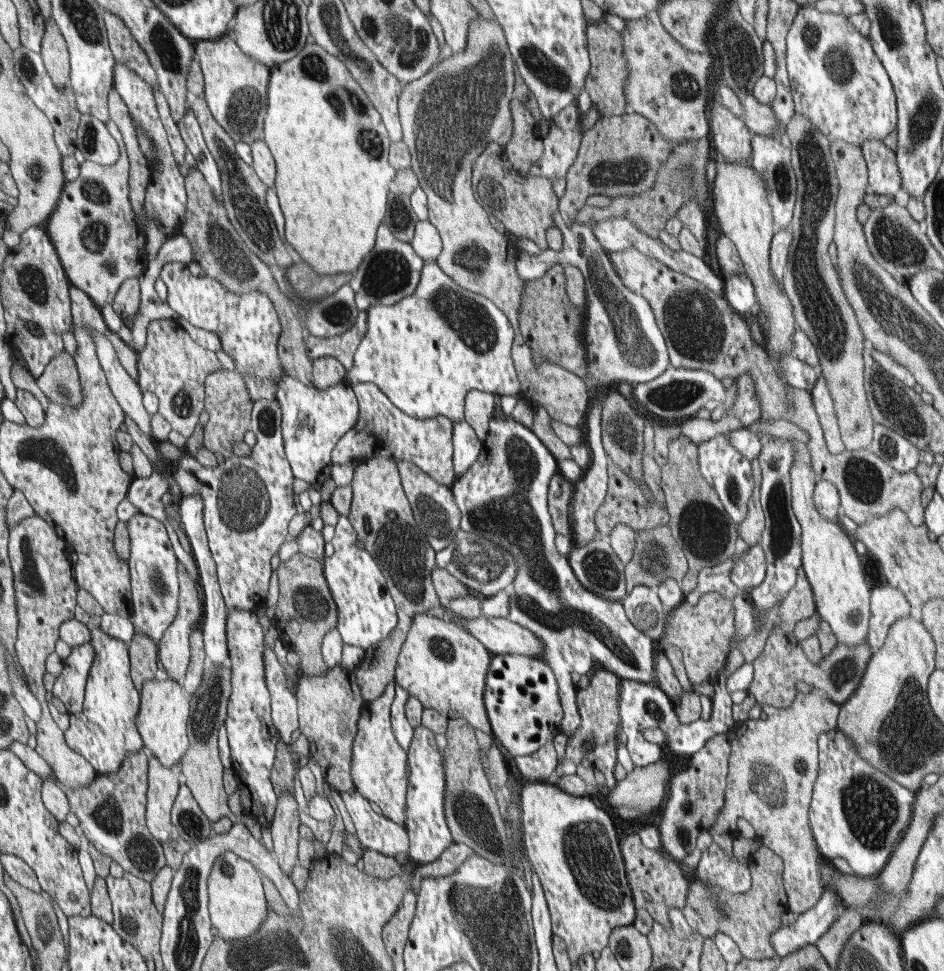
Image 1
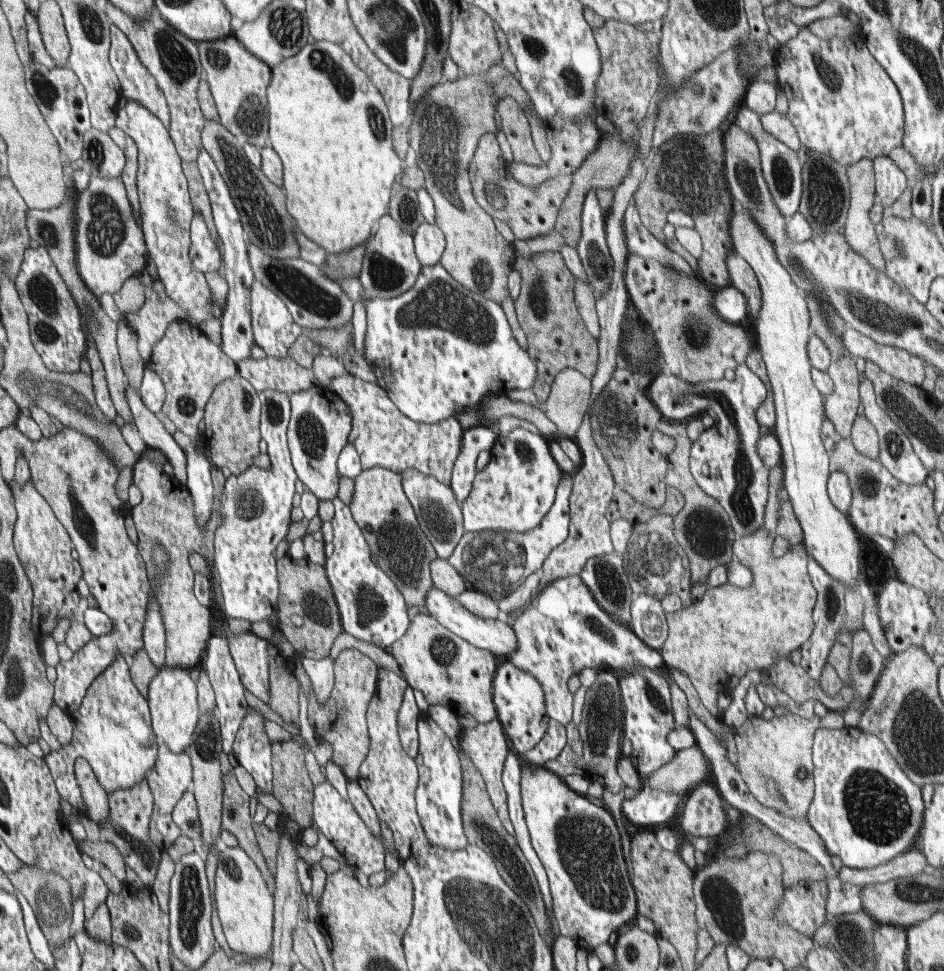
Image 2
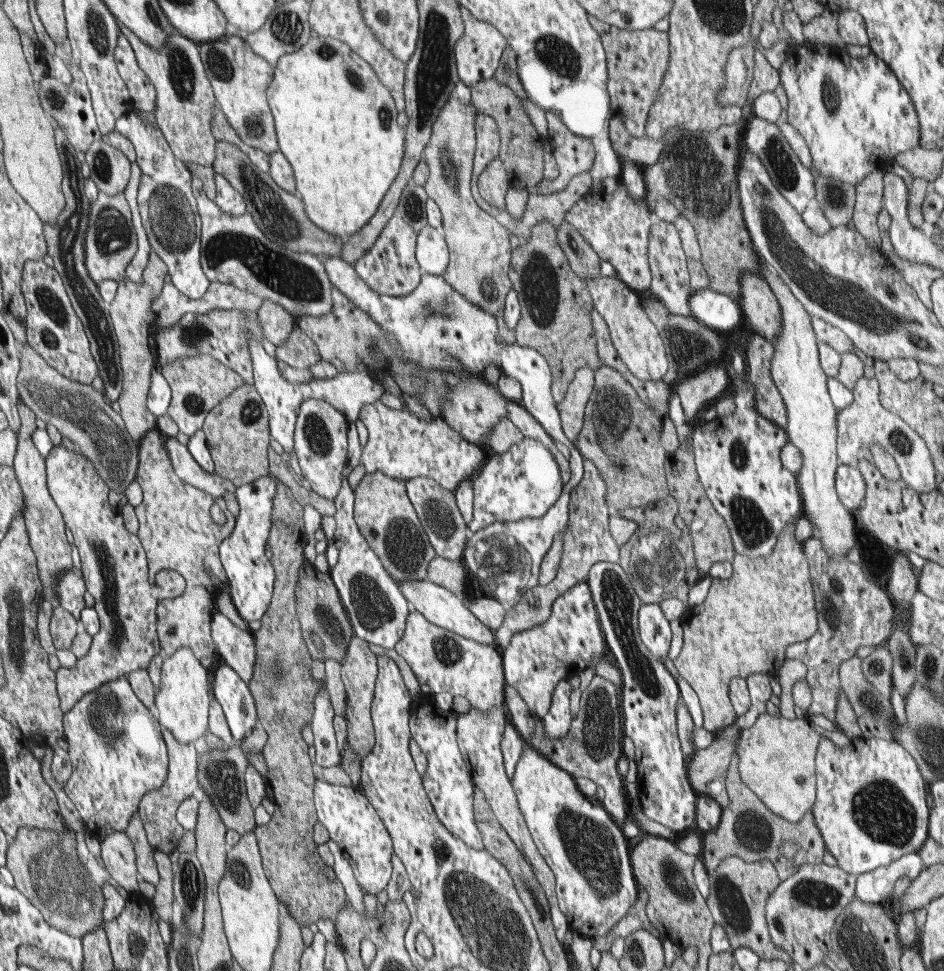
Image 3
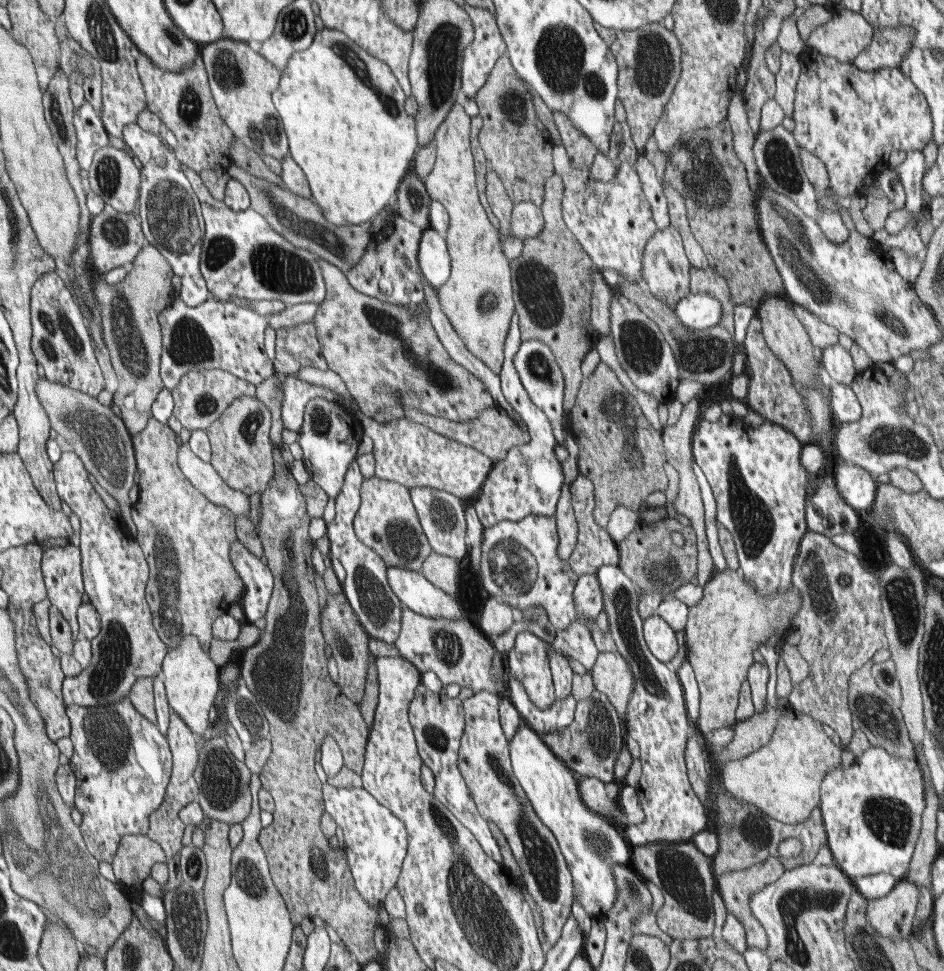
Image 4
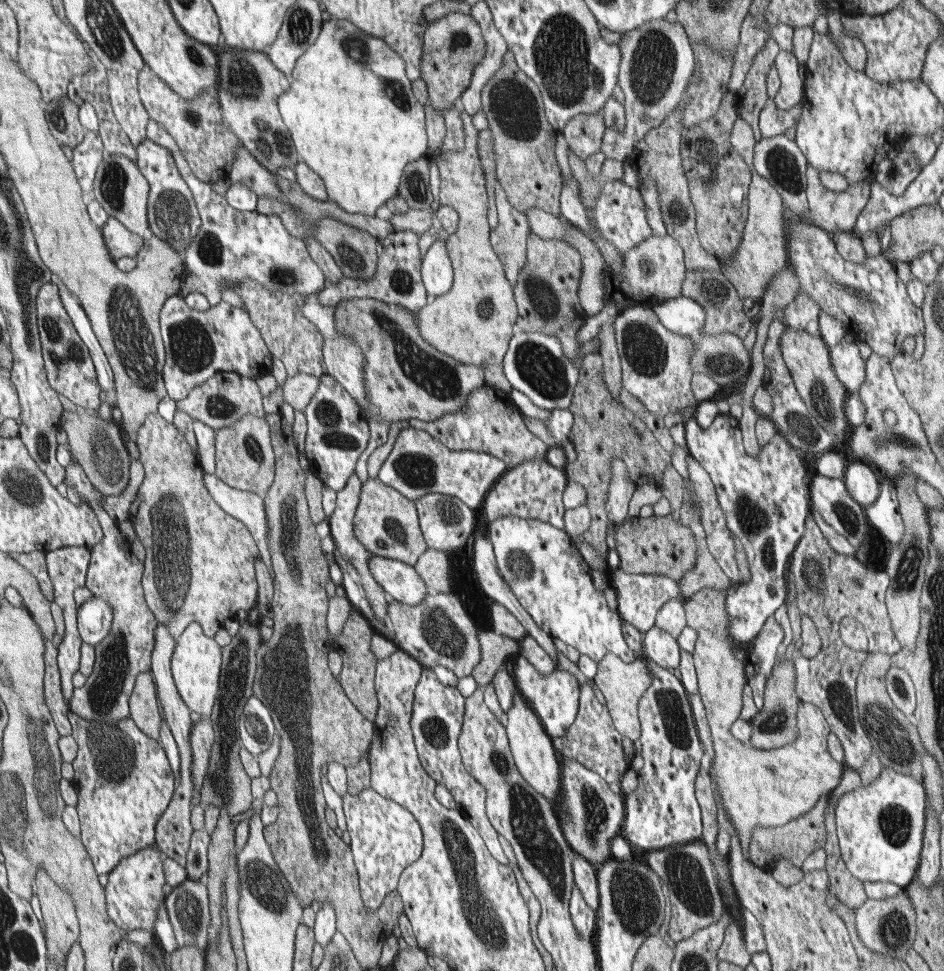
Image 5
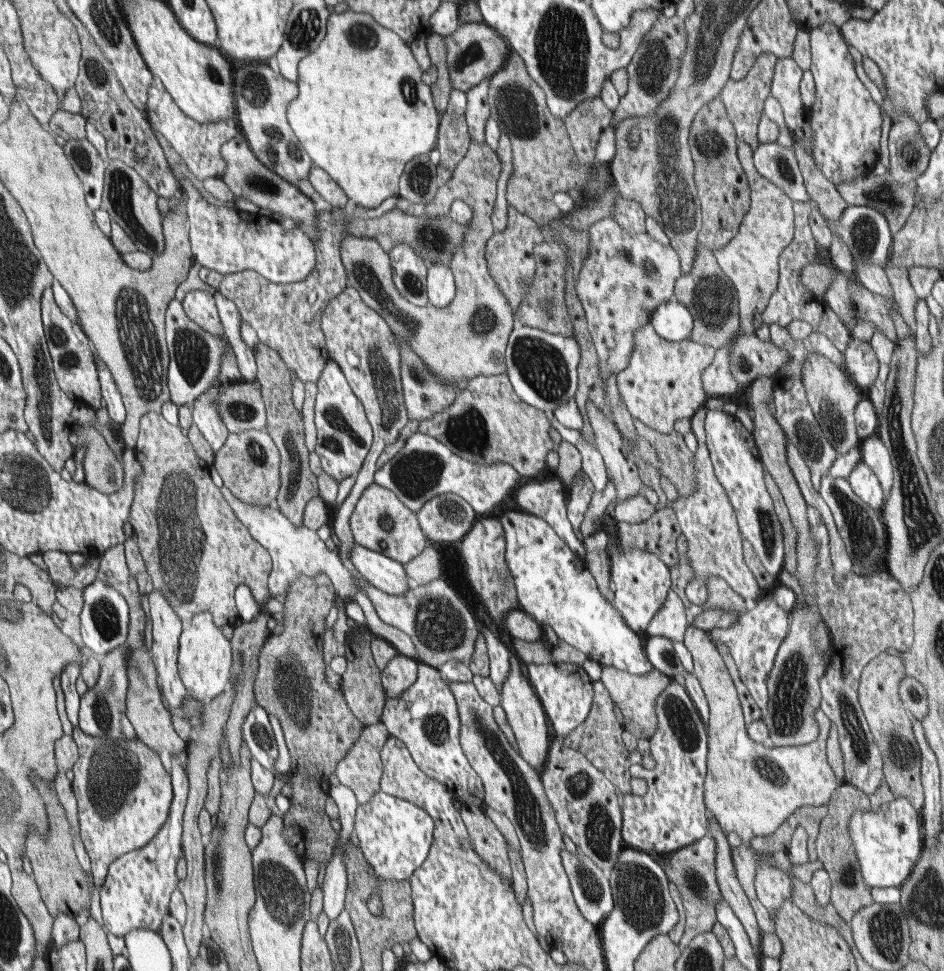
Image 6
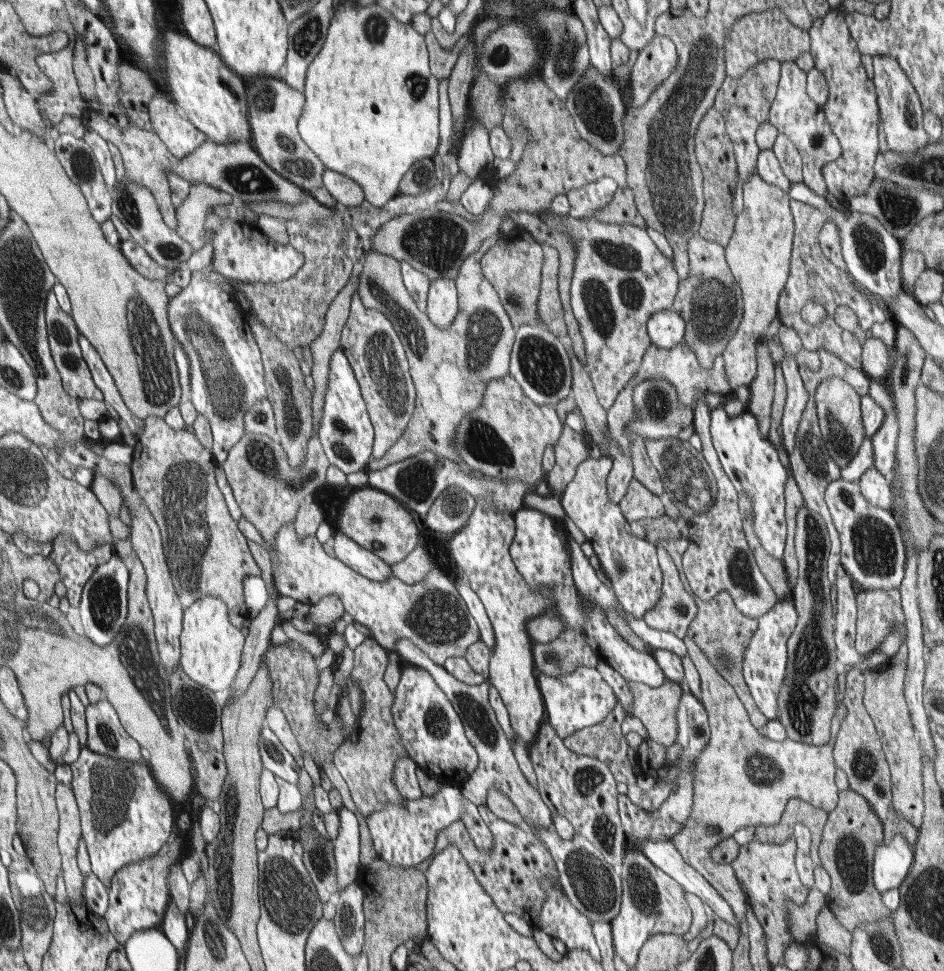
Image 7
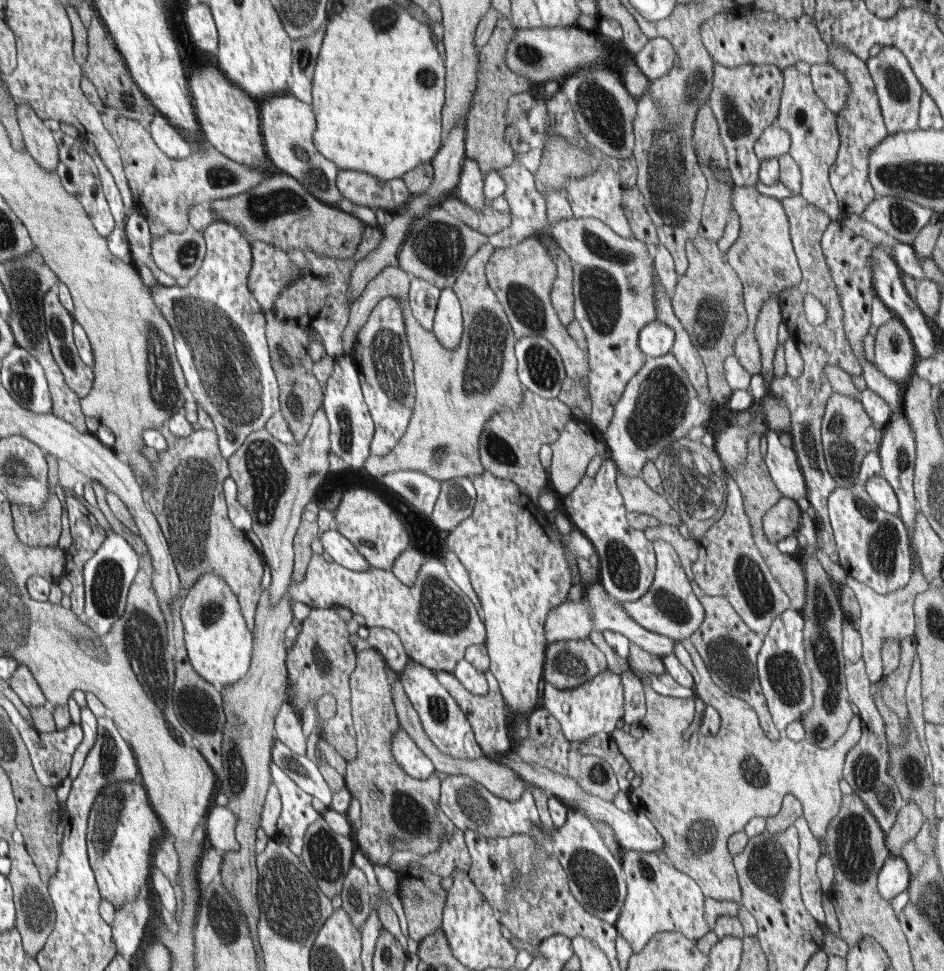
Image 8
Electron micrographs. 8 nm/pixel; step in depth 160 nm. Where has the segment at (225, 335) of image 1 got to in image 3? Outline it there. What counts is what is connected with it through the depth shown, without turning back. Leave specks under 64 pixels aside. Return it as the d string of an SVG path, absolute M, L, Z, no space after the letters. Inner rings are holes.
M134 110L118 118L115 132L130 139L135 148L136 161L143 172L137 203L152 251L166 263L171 283L186 298L196 300L202 297L210 279L203 273L201 220L191 189L191 172L186 163L175 155L163 131L159 127L146 126ZM267 298L263 299L257 316L263 326L264 337L276 346L283 345L283 342L287 341L298 325L294 323L294 317L286 307Z

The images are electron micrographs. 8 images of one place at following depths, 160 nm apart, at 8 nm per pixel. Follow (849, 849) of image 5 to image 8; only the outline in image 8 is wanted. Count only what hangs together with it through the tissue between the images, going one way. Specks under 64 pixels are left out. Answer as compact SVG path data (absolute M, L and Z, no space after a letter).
M889 855L878 873L880 896L890 901L907 890L910 880L911 874L906 861L901 856Z

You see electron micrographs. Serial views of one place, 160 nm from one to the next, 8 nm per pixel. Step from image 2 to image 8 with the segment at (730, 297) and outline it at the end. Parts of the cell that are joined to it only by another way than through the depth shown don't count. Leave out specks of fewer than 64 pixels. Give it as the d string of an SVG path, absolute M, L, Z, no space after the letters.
M655 319L639 332L638 346L646 357L666 355L673 347L675 330Z

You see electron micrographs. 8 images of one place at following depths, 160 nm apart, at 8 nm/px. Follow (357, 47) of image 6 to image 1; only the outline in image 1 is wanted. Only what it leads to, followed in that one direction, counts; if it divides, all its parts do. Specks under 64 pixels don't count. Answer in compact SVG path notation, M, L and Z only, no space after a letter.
M309 43L303 46L294 58L283 62L272 69L271 84L268 89L268 114L265 118L264 141L271 149L275 157L275 163L278 172L275 176L275 192L279 196L279 205L285 216L285 235L284 242L295 255L296 260L306 261L317 273L322 276L335 275L338 273L354 273L363 262L363 258L371 252L376 240L376 230L379 230L380 222L387 216L387 208L390 202L386 202L386 196L389 196L388 182L395 180L397 170L390 166L388 162L388 134L386 134L386 123L383 114L376 111L376 106L372 106L372 100L368 99L363 87L356 82L351 71L347 69L346 64L342 64L336 55L330 54L324 47L318 44Z

